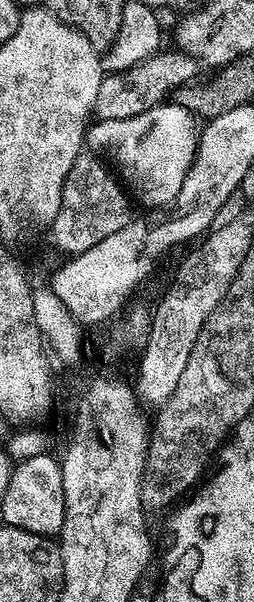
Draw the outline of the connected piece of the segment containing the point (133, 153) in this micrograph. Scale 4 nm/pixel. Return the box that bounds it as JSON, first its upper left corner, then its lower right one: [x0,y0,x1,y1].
[86,103,198,209]

